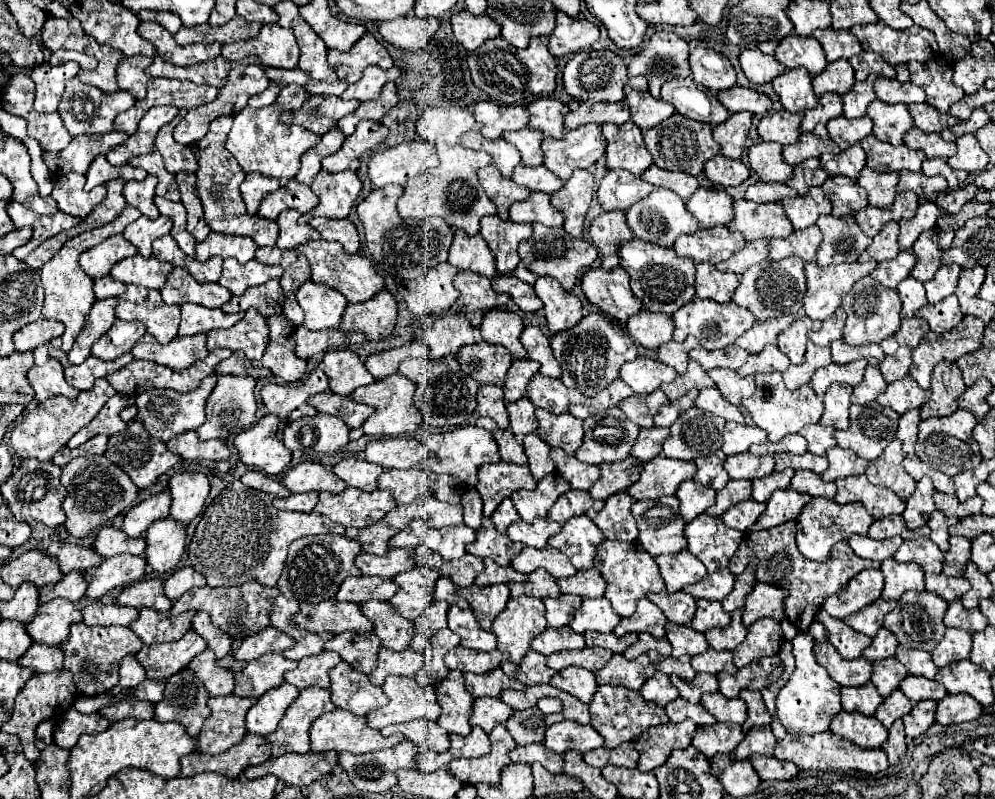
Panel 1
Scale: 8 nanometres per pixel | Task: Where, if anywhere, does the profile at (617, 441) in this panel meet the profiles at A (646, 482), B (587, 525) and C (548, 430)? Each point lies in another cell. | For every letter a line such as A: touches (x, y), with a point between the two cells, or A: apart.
A: apart
B: apart
C: touches (582, 437)

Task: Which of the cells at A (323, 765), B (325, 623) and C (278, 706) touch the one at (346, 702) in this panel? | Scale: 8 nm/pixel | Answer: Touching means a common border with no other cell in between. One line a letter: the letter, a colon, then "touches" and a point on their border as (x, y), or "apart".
A: apart
B: apart
C: apart

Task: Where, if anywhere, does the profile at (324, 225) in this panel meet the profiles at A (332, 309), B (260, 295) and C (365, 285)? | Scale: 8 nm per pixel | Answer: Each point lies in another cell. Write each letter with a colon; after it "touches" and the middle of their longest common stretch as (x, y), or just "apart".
A: apart
B: apart
C: touches (340, 244)

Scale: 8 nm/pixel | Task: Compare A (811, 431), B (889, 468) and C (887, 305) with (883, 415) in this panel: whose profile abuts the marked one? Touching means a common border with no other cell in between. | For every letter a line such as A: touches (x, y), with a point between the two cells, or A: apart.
A: touches (834, 437)
B: touches (883, 450)
C: apart

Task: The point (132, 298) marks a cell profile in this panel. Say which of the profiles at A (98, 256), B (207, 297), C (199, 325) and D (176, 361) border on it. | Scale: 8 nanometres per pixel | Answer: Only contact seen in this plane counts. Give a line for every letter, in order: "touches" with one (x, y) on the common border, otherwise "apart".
A: apart
B: touches (166, 302)
C: touches (179, 320)
D: touches (157, 340)

